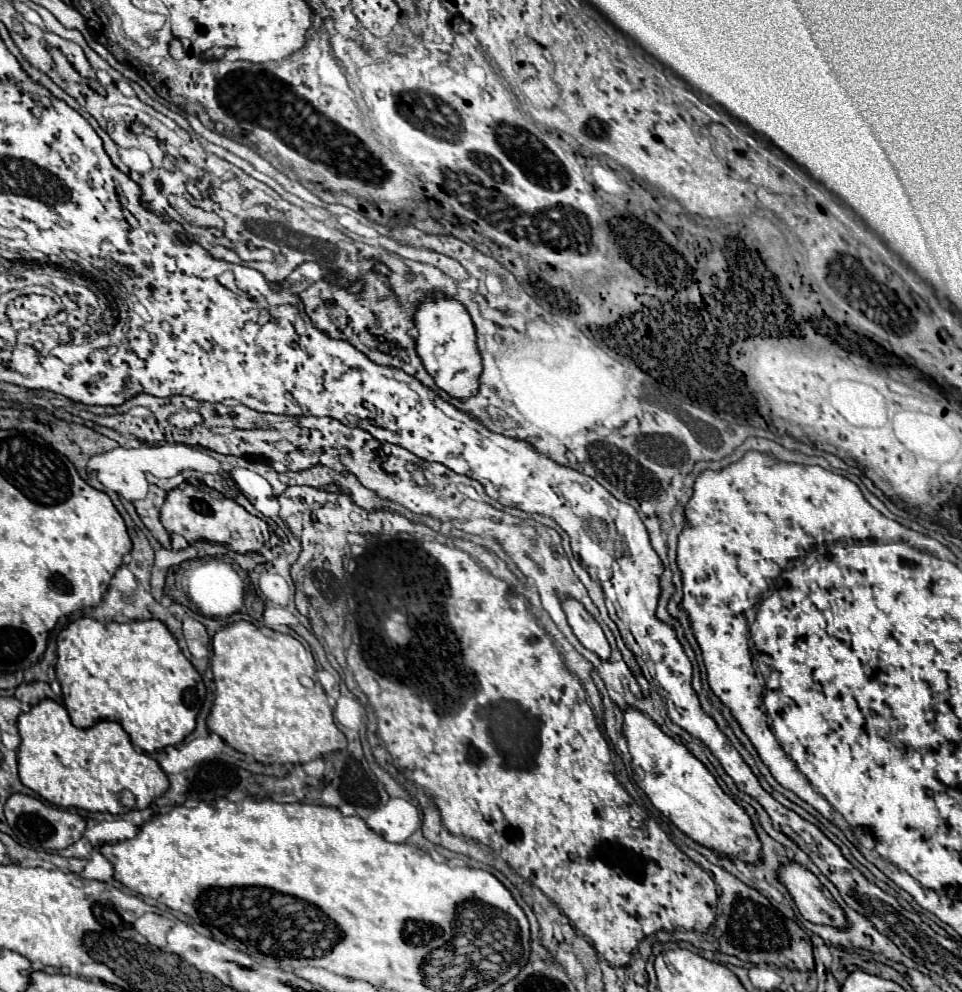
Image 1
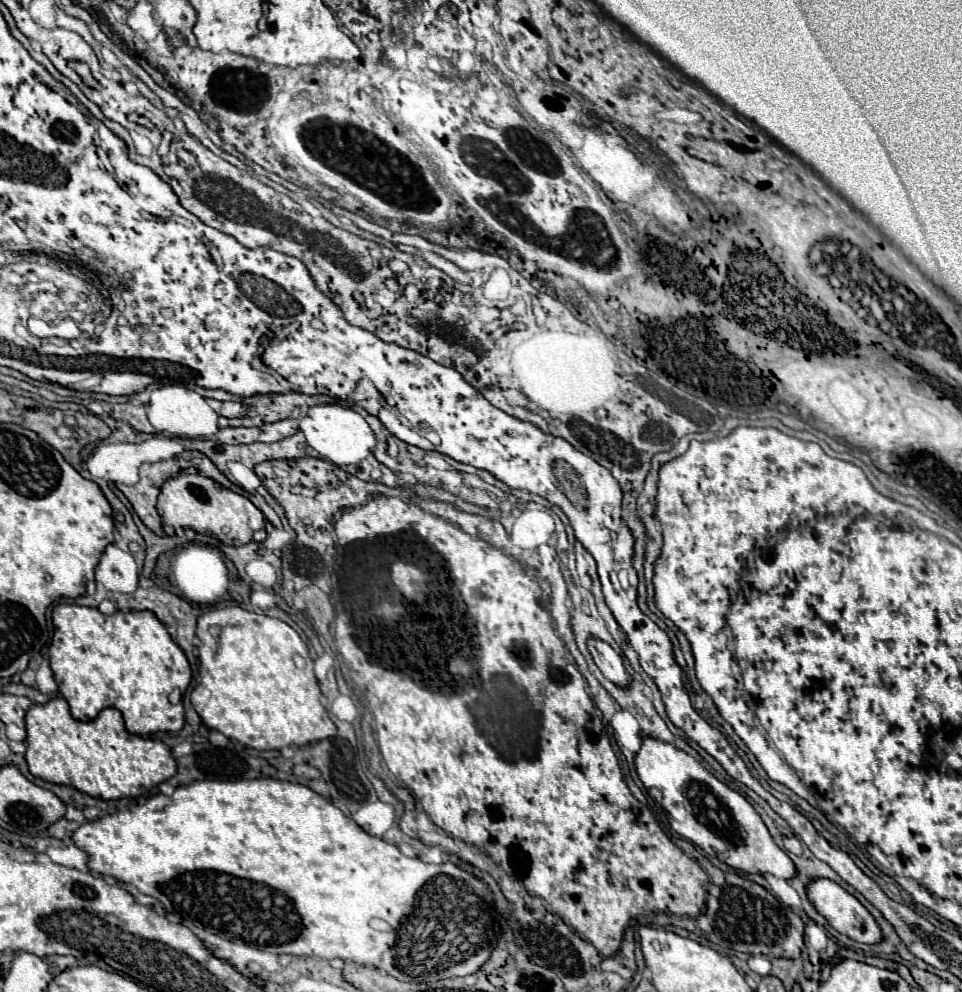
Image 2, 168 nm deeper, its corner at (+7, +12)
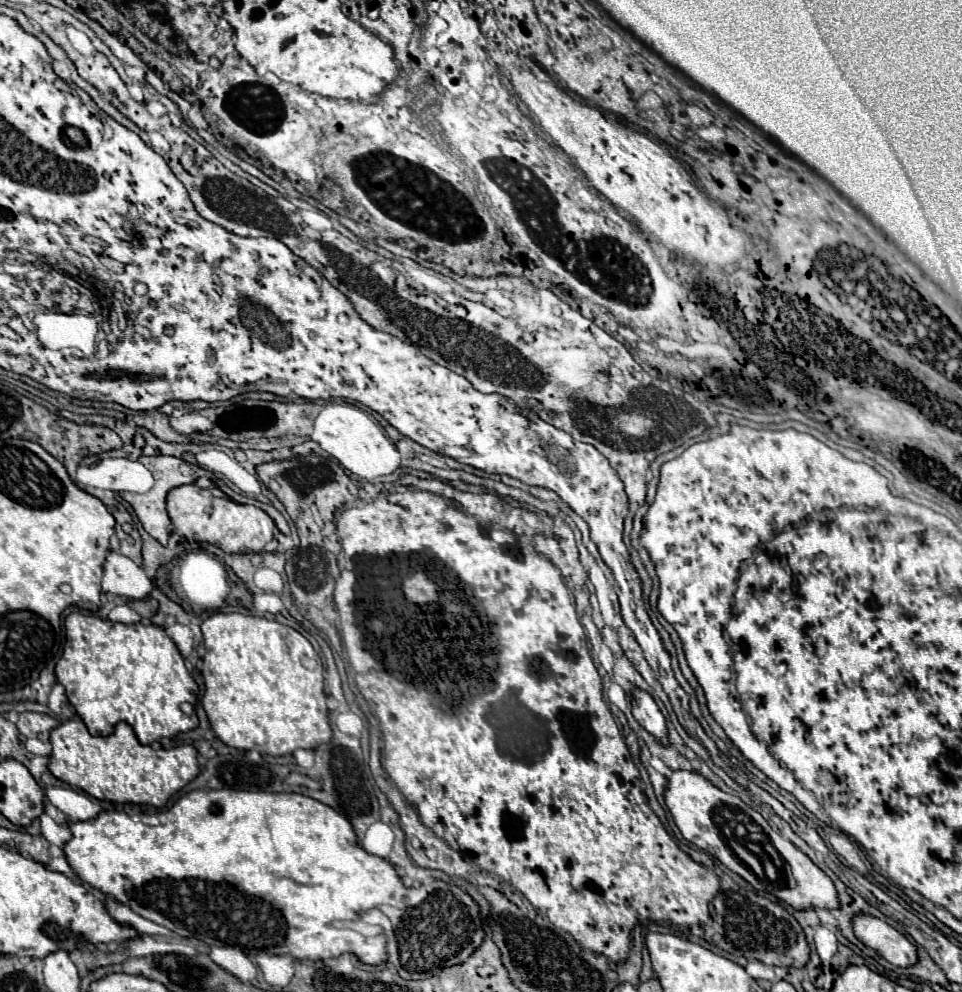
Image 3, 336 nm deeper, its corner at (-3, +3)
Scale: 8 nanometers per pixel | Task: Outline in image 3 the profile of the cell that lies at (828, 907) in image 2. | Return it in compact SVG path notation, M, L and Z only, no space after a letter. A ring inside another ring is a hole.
M858 913L852 917L852 931L860 943L874 949L892 965L908 967L916 963L916 947L886 921Z

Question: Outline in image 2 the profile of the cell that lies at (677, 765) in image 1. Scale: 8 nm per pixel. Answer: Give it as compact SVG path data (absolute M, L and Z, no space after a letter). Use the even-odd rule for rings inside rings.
M644 738L642 748L636 754L636 770L648 790L658 788L662 792L662 808L668 814L672 830L698 844L706 854L716 856L720 862L746 874L772 874L782 880L796 878L796 864L772 840L754 806L744 796L716 780L690 754L662 740Z

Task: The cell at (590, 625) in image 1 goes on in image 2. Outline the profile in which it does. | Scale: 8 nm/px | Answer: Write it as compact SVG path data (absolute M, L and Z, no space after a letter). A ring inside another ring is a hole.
M588 640L588 648L590 648L590 652L592 652L592 658L594 658L596 666L600 668L600 672L602 672L610 682L614 682L614 684L620 686L620 688L630 686L632 678L630 678L630 674L626 672L622 658L620 658L606 642L602 642L602 640Z

